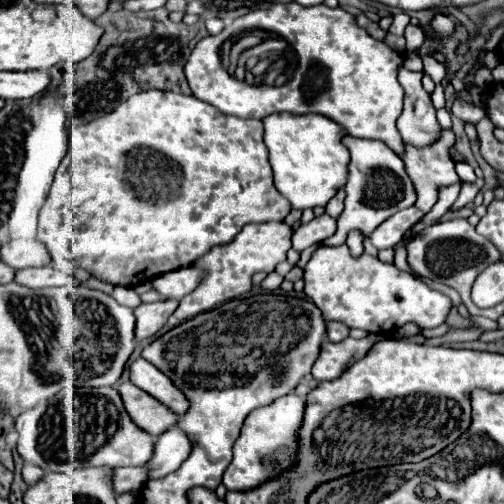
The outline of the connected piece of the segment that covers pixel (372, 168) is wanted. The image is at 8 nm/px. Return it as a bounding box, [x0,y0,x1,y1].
[320,136,416,246]

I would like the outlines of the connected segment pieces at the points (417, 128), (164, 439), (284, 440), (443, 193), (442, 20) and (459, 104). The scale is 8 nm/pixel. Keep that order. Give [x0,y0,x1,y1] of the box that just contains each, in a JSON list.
[[396,68,440,148],[146,426,192,478],[224,394,306,492],[408,182,462,242],[432,16,454,38],[452,98,485,124]]

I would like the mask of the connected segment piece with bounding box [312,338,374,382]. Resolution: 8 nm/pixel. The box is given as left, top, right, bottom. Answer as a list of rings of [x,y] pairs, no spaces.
[[[346,338],[344,342],[338,342],[338,344],[324,342],[320,356],[312,368],[314,380],[324,382],[324,380],[340,378],[350,368],[350,364],[364,358],[372,346],[374,346],[374,342],[368,338],[364,338],[364,340]]]

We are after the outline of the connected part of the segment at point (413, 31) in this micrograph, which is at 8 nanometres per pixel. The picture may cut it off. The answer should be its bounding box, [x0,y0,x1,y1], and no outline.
[404,24,422,52]

